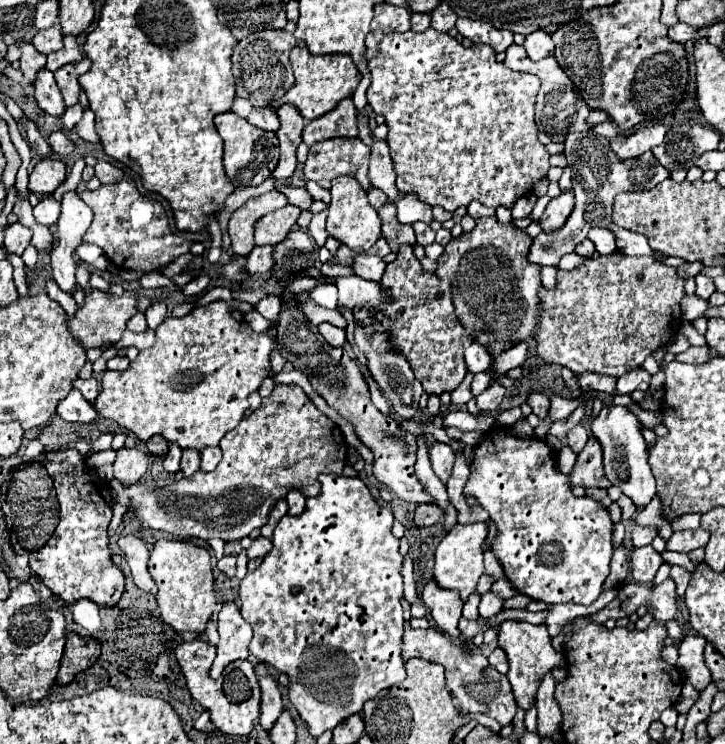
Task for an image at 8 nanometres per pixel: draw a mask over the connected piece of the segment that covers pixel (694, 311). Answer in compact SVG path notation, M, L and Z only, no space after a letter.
M695 294L693 296L685 296L683 302L681 302L681 310L683 310L683 318L685 320L695 320L699 316L705 316L709 304L701 298L697 298Z

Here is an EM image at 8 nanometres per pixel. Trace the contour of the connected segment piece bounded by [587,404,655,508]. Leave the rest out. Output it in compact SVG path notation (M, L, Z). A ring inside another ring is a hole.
M603 406L597 416L587 416L591 434L603 448L605 476L613 486L619 486L639 508L643 508L655 496L655 478L649 468L649 448L641 434L641 420L627 406Z

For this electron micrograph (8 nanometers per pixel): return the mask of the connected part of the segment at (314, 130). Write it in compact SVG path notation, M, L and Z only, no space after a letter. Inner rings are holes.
M345 98L331 110L329 114L323 114L323 118L311 120L303 130L303 142L307 146L313 146L315 142L329 140L329 138L351 138L357 136L357 108L351 98Z

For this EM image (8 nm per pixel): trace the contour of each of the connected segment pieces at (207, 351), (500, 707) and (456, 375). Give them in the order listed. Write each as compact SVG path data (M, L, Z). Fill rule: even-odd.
M223 300L209 302L185 314L183 318L165 318L157 330L157 340L151 348L141 350L139 356L123 372L107 370L101 378L101 392L95 400L95 410L105 418L115 420L121 428L133 432L141 442L161 434L167 440L177 442L181 448L217 446L225 432L233 430L243 412L249 408L247 396L255 392L271 370L271 352L275 346L275 330L255 332L243 320L231 318Z
M407 628L405 636L403 636L403 658L423 658L435 664L445 666L445 678L447 678L447 686L451 696L457 700L461 712L465 714L487 714L491 718L495 718L501 726L511 724L513 716L515 716L515 698L511 692L511 684L507 680L507 676L503 676L501 672L493 670L491 664L487 662L487 658L483 654L471 654L465 648L453 644L453 640L449 636L445 636L443 632L435 630L435 628L427 628L427 630L413 630Z
M401 246L397 258L387 264L381 278L385 290L393 296L393 304L379 314L381 328L393 332L393 346L403 350L415 378L423 384L425 392L451 392L467 374L463 366L463 350L473 342L471 332L465 330L455 318L451 306L451 288L439 282L431 272L423 272L411 246Z

